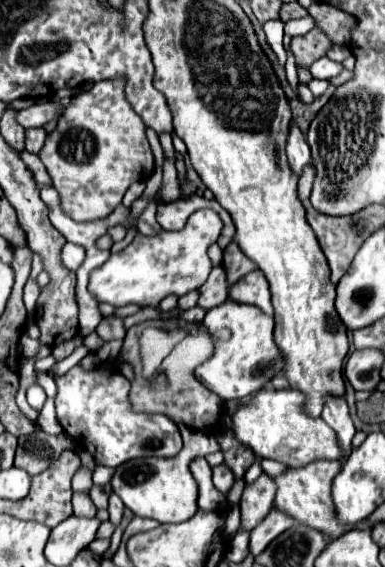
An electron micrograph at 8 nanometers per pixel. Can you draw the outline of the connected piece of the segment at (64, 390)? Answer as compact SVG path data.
M102 363L94 369L76 365L66 375L56 377L56 417L66 435L92 453L98 465L118 467L136 457L174 457L182 449L182 437L166 415L140 413L130 403L130 381L112 365Z

